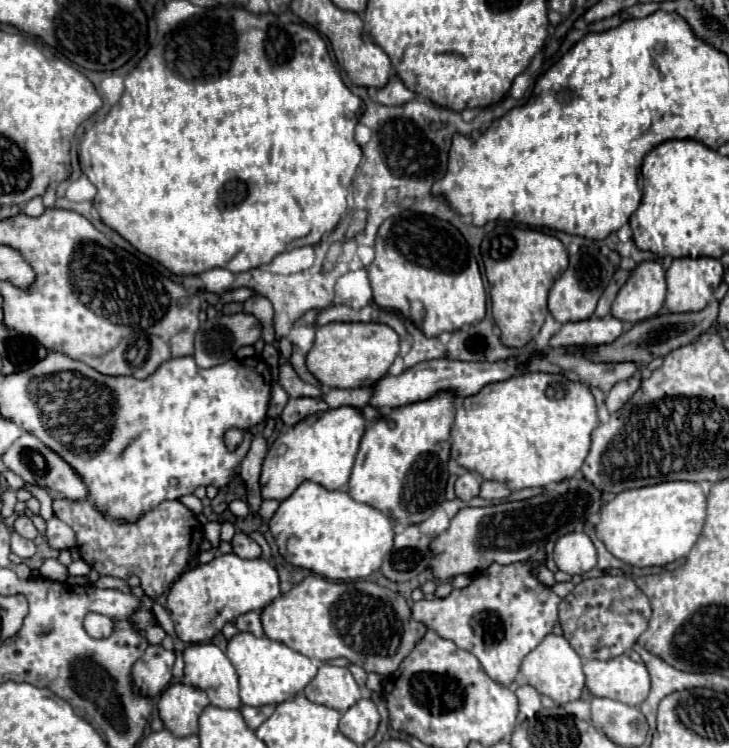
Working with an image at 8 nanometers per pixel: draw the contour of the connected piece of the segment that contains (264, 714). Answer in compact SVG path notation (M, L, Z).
M243 705L239 711L241 711L241 715L243 715L243 719L245 719L245 723L247 723L247 727L251 729L251 731L255 731L265 719L268 719L274 712L275 706L266 705L260 708L251 707L249 705Z

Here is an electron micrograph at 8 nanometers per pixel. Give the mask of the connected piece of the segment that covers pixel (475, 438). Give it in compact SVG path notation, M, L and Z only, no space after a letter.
M525 373L511 377L511 381L487 385L487 389L481 389L477 395L465 397L463 405L467 407L457 409L451 427L451 457L461 467L479 473L485 481L499 481L511 491L545 487L573 477L589 453L591 431L599 425L595 399L589 387L551 373Z

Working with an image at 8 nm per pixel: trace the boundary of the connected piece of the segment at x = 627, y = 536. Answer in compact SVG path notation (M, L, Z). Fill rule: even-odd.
M667 481L619 493L601 509L597 537L619 561L645 569L679 561L695 545L705 521L705 495L699 483Z

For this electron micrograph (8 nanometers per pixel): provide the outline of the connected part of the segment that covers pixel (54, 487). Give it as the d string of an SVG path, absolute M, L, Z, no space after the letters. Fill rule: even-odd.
M23 433L3 455L5 467L9 467L13 473L23 477L29 485L37 485L49 493L51 499L71 499L71 501L83 501L89 497L89 489L85 481L79 477L79 473L53 449L49 449L41 439L37 439L31 433Z

